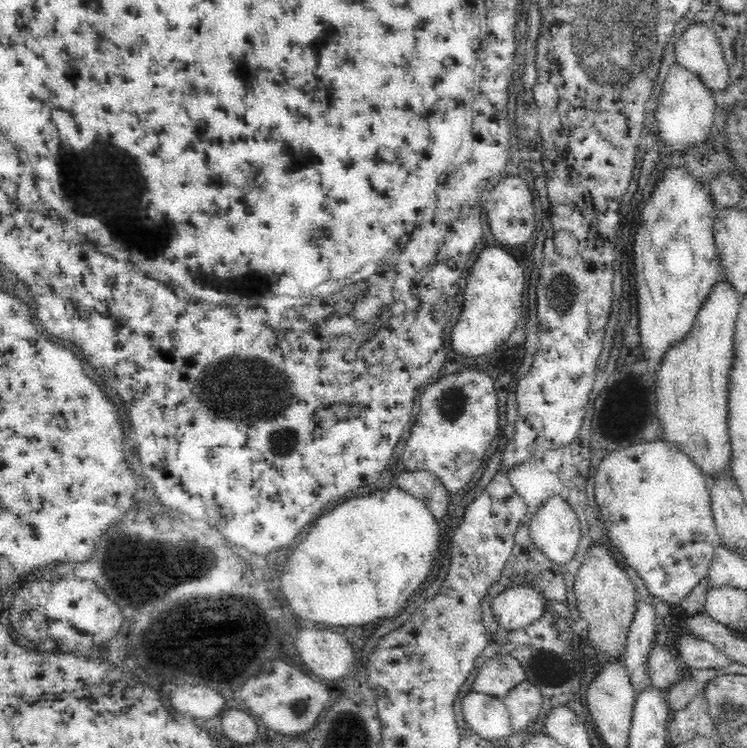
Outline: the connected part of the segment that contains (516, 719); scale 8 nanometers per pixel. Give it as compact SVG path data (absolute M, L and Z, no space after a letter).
M524 679L513 686L502 699L509 712L511 728L517 731L528 726L530 721L537 717L542 695L537 686Z

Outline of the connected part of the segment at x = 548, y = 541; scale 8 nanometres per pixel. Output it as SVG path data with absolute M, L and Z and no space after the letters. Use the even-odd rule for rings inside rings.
M553 494L542 501L538 510L529 522L532 542L542 551L550 561L556 565L565 565L573 560L577 546L582 540L581 525L576 511L560 494Z

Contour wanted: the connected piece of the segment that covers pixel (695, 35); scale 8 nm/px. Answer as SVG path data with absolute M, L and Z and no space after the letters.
M692 24L675 44L675 64L695 74L713 92L729 86L729 72L722 49L708 24Z

